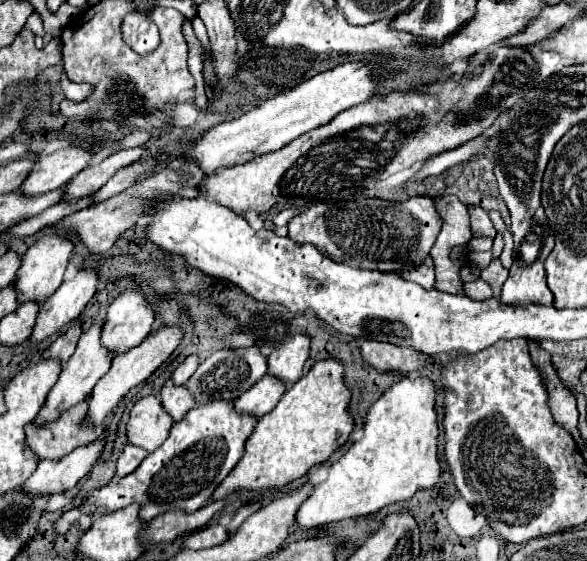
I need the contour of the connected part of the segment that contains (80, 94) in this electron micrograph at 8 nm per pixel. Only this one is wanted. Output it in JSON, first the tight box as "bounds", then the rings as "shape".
{"bounds":[60,72,93,102],"shape":[[[63,72],[61,75],[60,87],[66,94],[66,98],[74,100],[74,102],[82,102],[87,100],[88,96],[90,96],[93,90],[90,84],[71,83],[65,72]]]}

